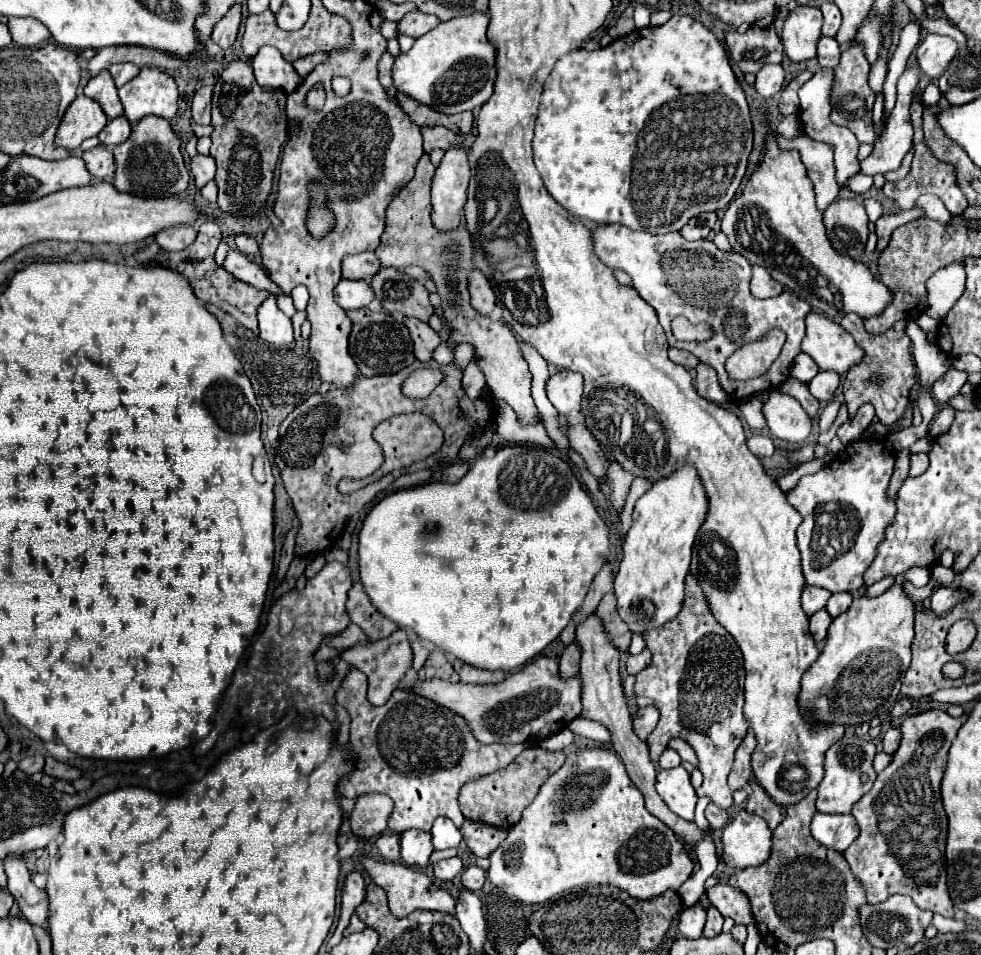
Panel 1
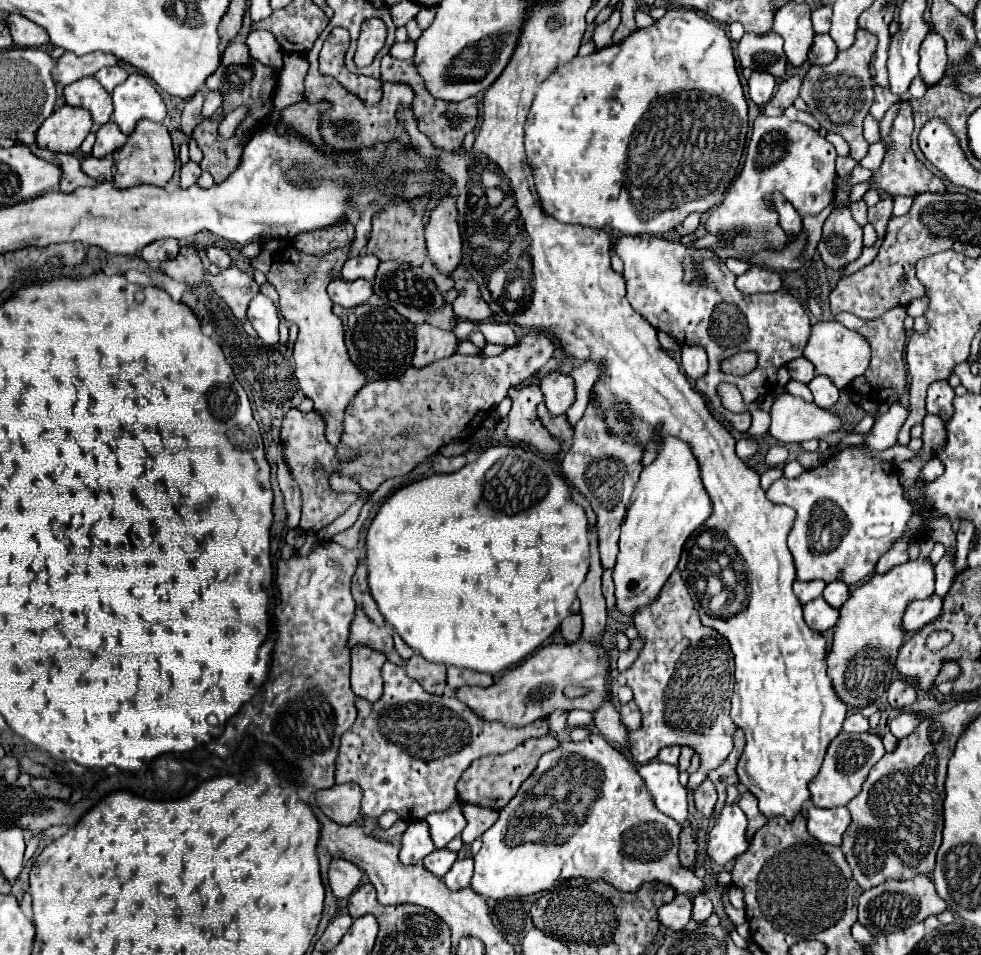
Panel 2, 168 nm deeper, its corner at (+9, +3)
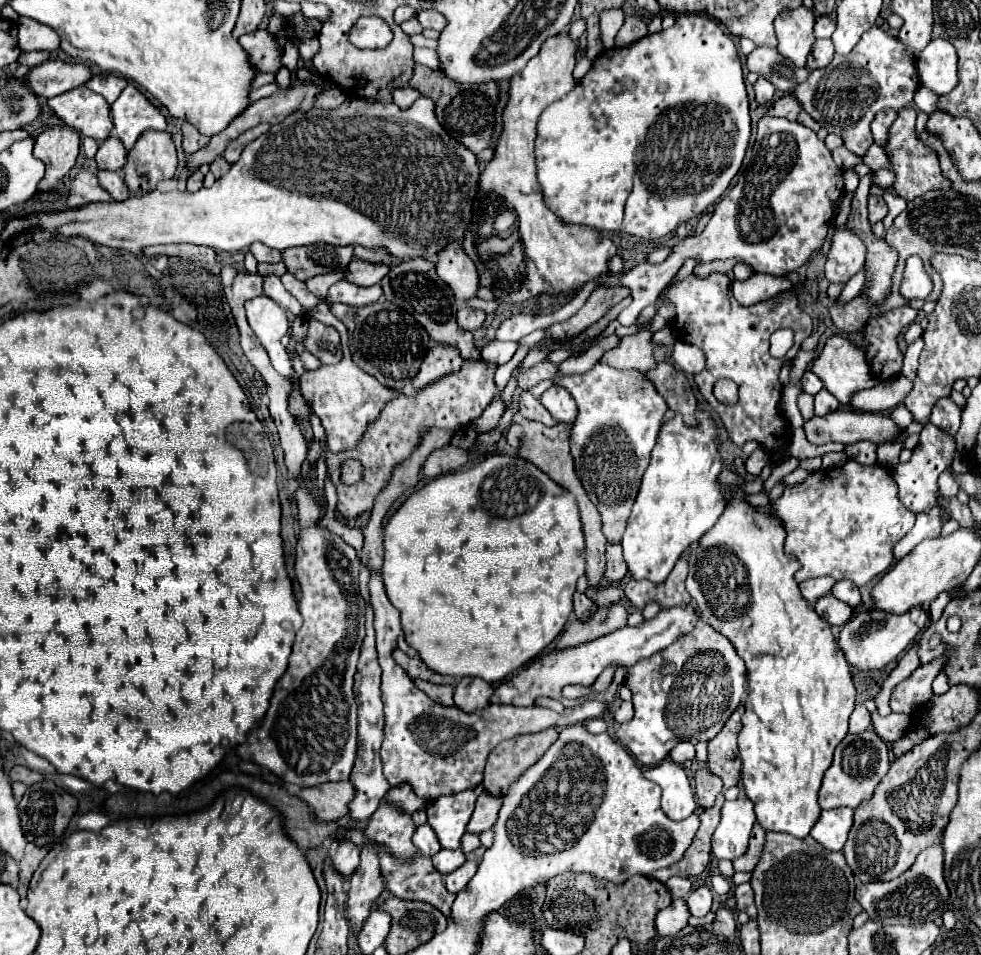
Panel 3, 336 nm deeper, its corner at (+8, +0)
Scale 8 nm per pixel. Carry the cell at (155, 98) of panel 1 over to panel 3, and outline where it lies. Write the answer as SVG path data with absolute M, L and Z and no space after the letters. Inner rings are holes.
M132 83L126 85L112 105L112 119L116 135L122 139L126 149L132 149L146 129L166 129L166 117Z

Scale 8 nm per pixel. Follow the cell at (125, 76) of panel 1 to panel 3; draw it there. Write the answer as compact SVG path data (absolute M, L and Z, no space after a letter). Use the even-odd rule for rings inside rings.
M102 73L102 75L92 77L86 85L92 91L100 93L108 103L114 103L118 99L118 95L122 93L122 89L128 85L128 81L120 75L114 75L114 73Z

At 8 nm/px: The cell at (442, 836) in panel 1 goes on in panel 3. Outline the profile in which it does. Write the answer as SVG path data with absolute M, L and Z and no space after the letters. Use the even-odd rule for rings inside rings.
M478 785L470 791L462 791L446 799L436 799L434 803L428 805L426 809L428 823L444 849L460 847L460 837L464 835L470 815L474 811L474 801L482 791L484 787Z

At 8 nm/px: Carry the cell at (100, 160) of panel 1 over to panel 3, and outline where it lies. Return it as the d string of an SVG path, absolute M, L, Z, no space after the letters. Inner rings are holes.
M98 171L98 183L102 189L106 189L114 201L120 201L120 199L126 199L130 197L130 191L128 187L124 185L124 179L118 171Z

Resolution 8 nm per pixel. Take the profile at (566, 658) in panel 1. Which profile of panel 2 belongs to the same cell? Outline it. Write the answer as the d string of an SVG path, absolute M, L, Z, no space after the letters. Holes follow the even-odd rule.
M581 612L571 614L571 616L565 618L563 624L561 624L561 632L563 632L563 638L565 638L567 642L579 640L579 638L581 638L581 630L583 630L583 616L581 616Z

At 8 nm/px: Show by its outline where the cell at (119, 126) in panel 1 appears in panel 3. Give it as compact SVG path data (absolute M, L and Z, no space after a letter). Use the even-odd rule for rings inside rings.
M110 135L106 141L100 143L98 153L96 153L96 165L98 169L110 169L110 171L120 171L126 163L126 149L122 141L114 135Z

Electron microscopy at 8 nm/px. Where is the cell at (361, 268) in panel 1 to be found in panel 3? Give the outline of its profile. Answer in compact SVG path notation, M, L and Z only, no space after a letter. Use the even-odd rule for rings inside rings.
M352 259L350 265L346 267L346 273L344 273L344 279L354 283L354 285L362 285L362 287L370 287L370 285L376 285L382 281L382 277L388 273L388 265L384 263L368 263L368 261L358 261L358 259Z

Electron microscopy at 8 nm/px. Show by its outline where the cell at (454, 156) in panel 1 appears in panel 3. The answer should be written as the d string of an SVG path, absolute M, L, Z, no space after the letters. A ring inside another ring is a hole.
M448 243L442 251L438 251L434 265L438 277L454 291L458 301L476 297L476 289L480 285L478 271L460 243Z

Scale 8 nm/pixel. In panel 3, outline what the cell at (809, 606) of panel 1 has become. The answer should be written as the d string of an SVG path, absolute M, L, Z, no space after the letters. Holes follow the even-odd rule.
M830 577L808 579L808 581L802 581L802 583L800 583L800 593L802 593L802 597L812 605L816 599L824 597L826 593L830 593L830 589L832 589L834 583L836 583L836 581L830 579Z

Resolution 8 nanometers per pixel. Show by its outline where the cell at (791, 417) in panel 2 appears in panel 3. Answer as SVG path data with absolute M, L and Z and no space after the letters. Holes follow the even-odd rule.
M832 411L824 417L814 415L812 419L804 421L806 439L814 445L824 443L842 443L850 445L862 439L882 443L894 439L900 429L894 427L894 421L880 413L864 413L864 411Z

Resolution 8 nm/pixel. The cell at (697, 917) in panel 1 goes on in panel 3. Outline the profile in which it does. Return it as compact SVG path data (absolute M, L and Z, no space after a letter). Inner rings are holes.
M674 899L670 907L658 911L656 915L656 931L658 935L674 935L678 931L682 931L688 925L690 913L688 913L688 905L684 899Z

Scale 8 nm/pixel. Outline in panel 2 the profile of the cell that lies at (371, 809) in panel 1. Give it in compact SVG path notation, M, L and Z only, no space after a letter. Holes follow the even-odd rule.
M335 784L333 788L317 790L315 802L325 812L325 816L335 820L337 824L353 824L361 816L361 788L357 788L357 784Z

